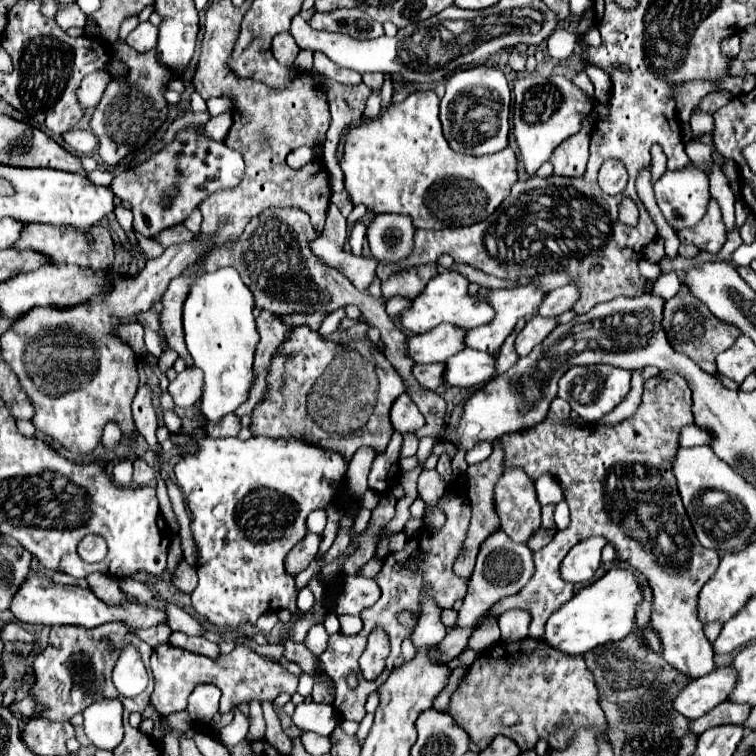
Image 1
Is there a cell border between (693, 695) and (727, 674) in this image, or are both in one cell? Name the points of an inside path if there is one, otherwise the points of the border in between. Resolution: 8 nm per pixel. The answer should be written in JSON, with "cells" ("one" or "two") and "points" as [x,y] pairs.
{"cells":"one","points":[[696,689]]}

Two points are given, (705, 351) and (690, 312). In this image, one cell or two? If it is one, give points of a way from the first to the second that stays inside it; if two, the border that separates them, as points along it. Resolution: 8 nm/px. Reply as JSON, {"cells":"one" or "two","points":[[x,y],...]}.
{"cells":"one","points":[[692,339]]}

